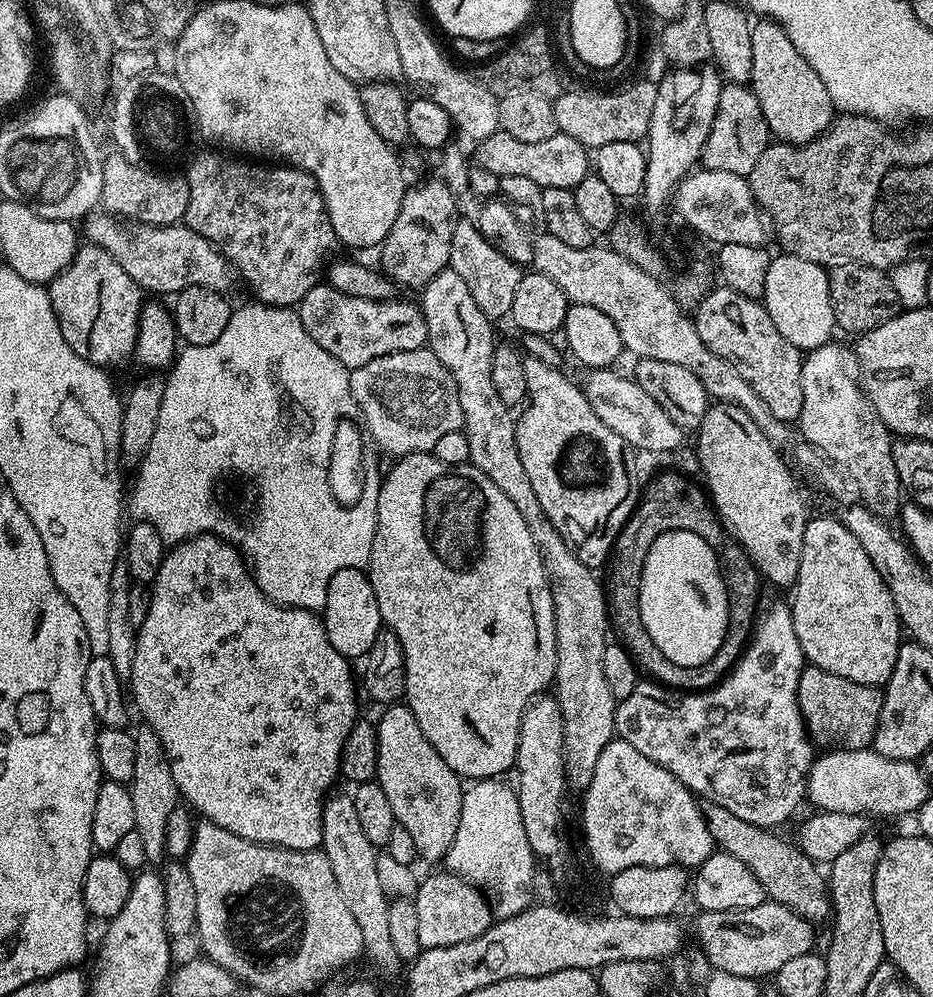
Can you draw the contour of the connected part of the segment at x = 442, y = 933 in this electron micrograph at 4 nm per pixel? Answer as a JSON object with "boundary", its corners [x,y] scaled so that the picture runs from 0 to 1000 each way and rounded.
{"boundary":[[[467,873],[464,879],[459,879],[449,884],[444,902],[446,905],[446,916],[448,917],[448,945],[451,952],[468,951],[469,949],[491,949],[491,945],[504,945],[504,941],[512,941],[529,926],[529,916],[524,903],[516,892],[489,879],[479,873]]]}

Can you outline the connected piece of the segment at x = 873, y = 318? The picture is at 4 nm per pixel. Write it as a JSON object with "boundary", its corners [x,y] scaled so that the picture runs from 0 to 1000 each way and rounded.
{"boundary":[[[897,263],[891,266],[887,282],[890,283],[890,303],[894,303],[894,319],[897,330],[902,334],[917,333],[925,335],[945,327],[967,311],[962,291],[958,291],[955,276],[949,270],[934,269],[927,265]]]}

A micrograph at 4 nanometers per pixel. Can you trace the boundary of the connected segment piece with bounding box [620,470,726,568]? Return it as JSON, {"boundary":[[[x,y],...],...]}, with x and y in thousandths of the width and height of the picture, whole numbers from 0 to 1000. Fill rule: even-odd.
{"boundary":[[[725,471],[705,476],[687,496],[676,520],[669,525],[665,534],[673,534],[673,558],[677,558],[677,570],[688,570],[690,557],[706,536],[718,532],[736,532],[747,536],[763,550],[771,551],[778,540],[778,534],[758,494],[745,486],[738,478]]]}

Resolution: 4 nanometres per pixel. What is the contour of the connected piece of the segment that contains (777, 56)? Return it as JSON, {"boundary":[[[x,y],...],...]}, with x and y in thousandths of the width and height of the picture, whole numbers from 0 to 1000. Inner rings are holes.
{"boundary":[[[816,19],[806,24],[806,46],[808,70],[804,87],[812,98],[812,106],[817,106],[824,133],[842,144],[866,144],[883,135],[894,119],[890,94],[885,94],[881,78],[868,70],[868,62],[855,54],[842,30],[830,20]]]}

